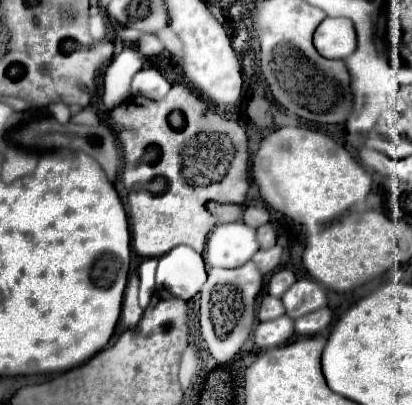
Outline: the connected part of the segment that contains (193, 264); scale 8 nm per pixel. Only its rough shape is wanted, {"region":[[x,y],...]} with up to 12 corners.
{"region":[[187,247],[185,263],[163,255],[157,285],[189,301],[207,273],[201,253]]}

